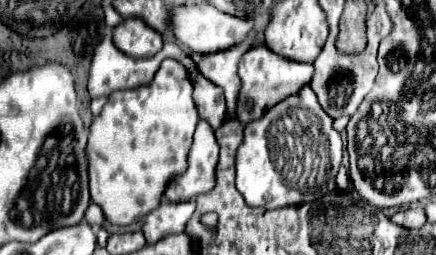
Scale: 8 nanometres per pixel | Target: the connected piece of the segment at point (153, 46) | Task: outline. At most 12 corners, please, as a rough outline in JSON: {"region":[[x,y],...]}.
{"region":[[141,19],[113,29],[113,43],[135,59],[161,51],[161,35]]}

